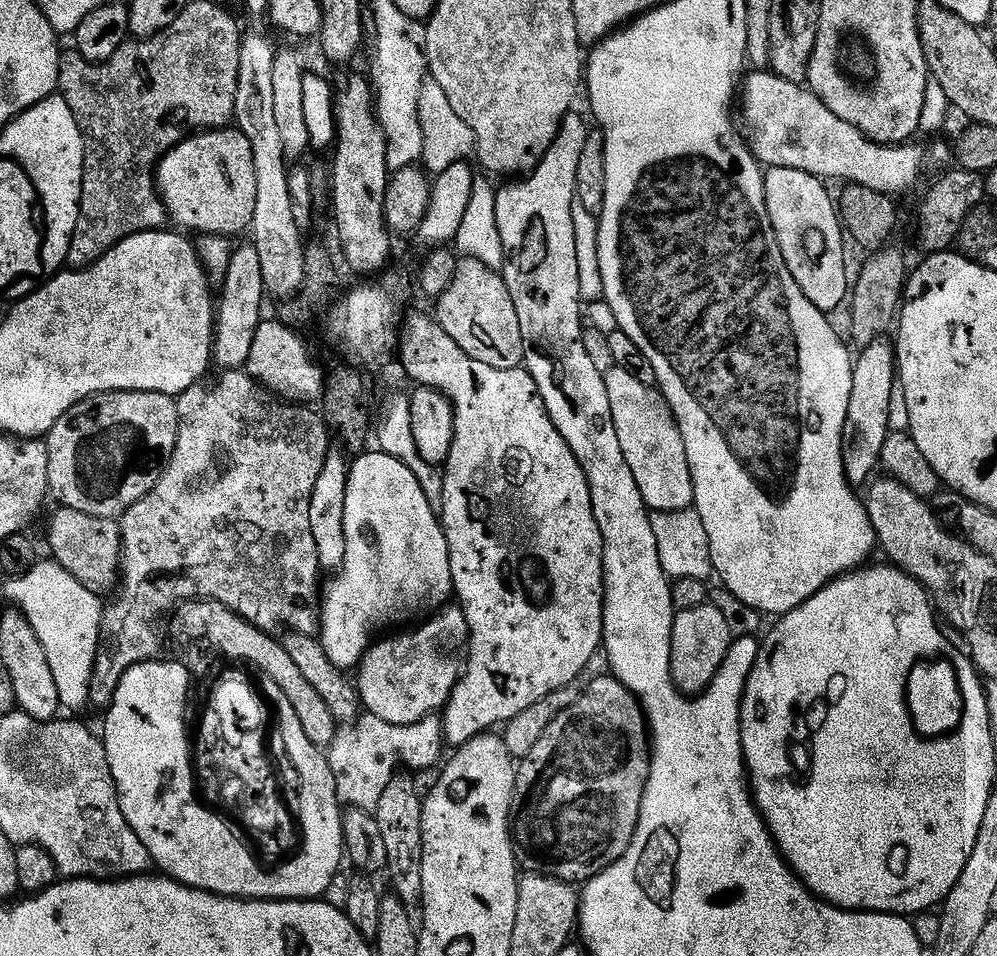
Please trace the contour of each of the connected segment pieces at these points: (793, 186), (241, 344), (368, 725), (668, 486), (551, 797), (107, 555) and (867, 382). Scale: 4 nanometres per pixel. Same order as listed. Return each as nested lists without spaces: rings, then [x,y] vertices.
[[[768,168],[764,174],[766,210],[770,214],[782,258],[786,258],[786,266],[790,274],[794,274],[794,282],[798,282],[802,294],[806,294],[820,312],[832,314],[843,300],[845,303],[849,299],[850,276],[848,278],[848,264],[844,261],[846,232],[834,196],[824,187],[826,184],[821,177],[802,170]]]
[[[247,242],[235,249],[230,258],[230,270],[222,282],[224,290],[219,291],[218,307],[214,312],[214,339],[212,341],[212,359],[220,370],[240,370],[250,358],[254,346],[254,334],[265,319],[264,300],[266,289],[262,278],[262,258],[258,256],[255,243]]]
[[[363,713],[355,723],[337,731],[335,742],[328,750],[336,797],[341,805],[375,813],[383,791],[396,778],[398,767],[426,770],[437,763],[438,766],[443,748],[446,748],[443,721],[437,715],[400,727],[384,722],[376,715]]]
[[[615,367],[604,373],[606,394],[610,398],[610,414],[614,418],[614,430],[618,430],[618,446],[622,446],[622,458],[638,482],[638,491],[652,512],[686,512],[695,505],[694,478],[690,474],[690,458],[686,458],[686,442],[682,442],[682,430],[660,393],[659,387],[638,382],[634,374]]]
[[[611,674],[590,681],[574,706],[546,726],[546,734],[538,738],[534,750],[519,765],[510,821],[517,865],[525,873],[551,876],[573,886],[583,885],[605,872],[624,857],[630,842],[634,842],[651,765],[648,722],[636,695]]]
[[[63,506],[57,509],[52,516],[52,521],[48,524],[48,548],[52,551],[51,559],[62,565],[70,574],[74,574],[74,578],[78,578],[78,582],[82,582],[82,586],[86,586],[86,590],[90,590],[94,595],[104,598],[115,593],[120,583],[120,553],[122,551],[120,524],[116,520],[107,520],[101,516],[82,514],[82,510]]]
[[[881,338],[861,347],[852,366],[848,421],[842,438],[842,462],[848,483],[853,486],[867,485],[873,479],[872,471],[880,468],[882,446],[886,446],[890,431],[890,394],[894,394],[898,387],[898,365],[896,349],[886,341],[887,339]]]

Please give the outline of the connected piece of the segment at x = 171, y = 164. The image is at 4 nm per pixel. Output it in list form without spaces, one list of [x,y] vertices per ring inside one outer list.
[[[229,126],[215,130],[201,130],[184,137],[179,144],[169,148],[160,157],[156,171],[156,187],[168,208],[173,225],[181,229],[190,228],[198,234],[228,236],[240,232],[251,225],[254,206],[258,202],[258,174],[254,168],[254,150],[250,150],[250,138],[242,134],[239,127]]]

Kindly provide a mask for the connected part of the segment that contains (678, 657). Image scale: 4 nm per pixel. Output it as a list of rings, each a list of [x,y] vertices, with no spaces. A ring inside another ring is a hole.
[[[713,604],[694,606],[694,610],[682,610],[672,617],[670,638],[670,670],[676,689],[689,698],[695,698],[708,687],[718,674],[728,651],[732,649],[733,638],[720,610]]]

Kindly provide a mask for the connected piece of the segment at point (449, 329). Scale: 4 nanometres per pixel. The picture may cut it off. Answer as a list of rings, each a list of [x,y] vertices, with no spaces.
[[[461,259],[456,266],[454,282],[438,298],[440,304],[434,311],[442,330],[478,362],[494,366],[494,370],[510,370],[524,363],[522,326],[518,326],[518,310],[514,310],[514,298],[506,286],[503,275],[497,269],[477,260]]]

